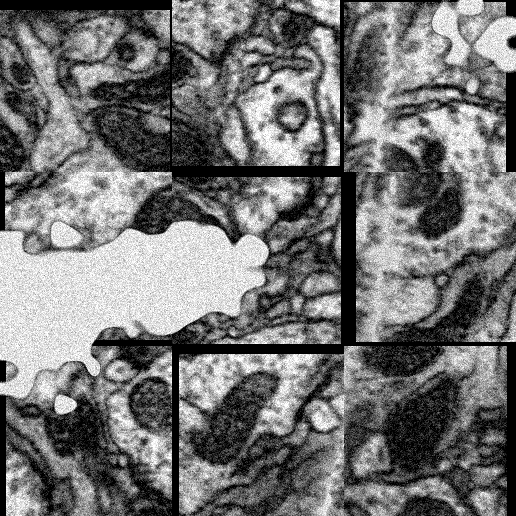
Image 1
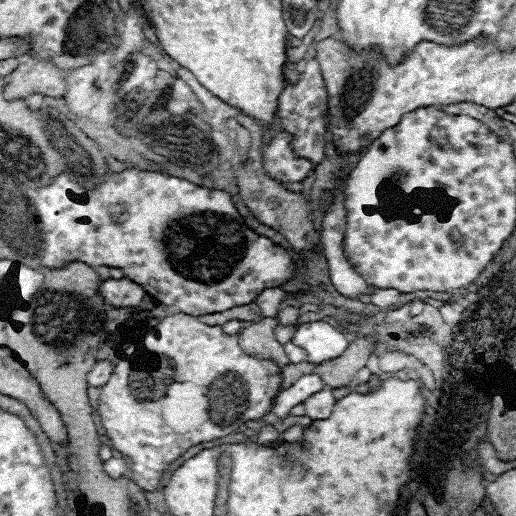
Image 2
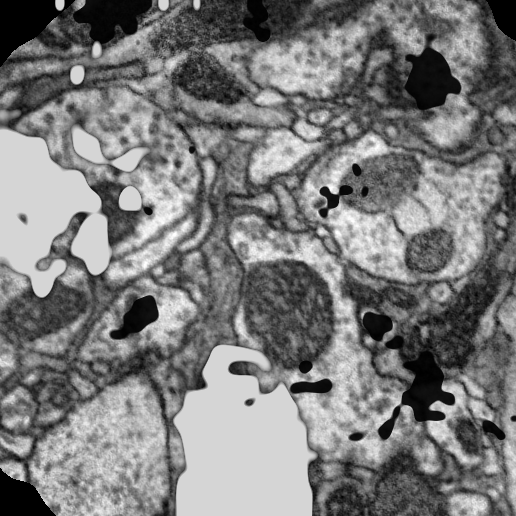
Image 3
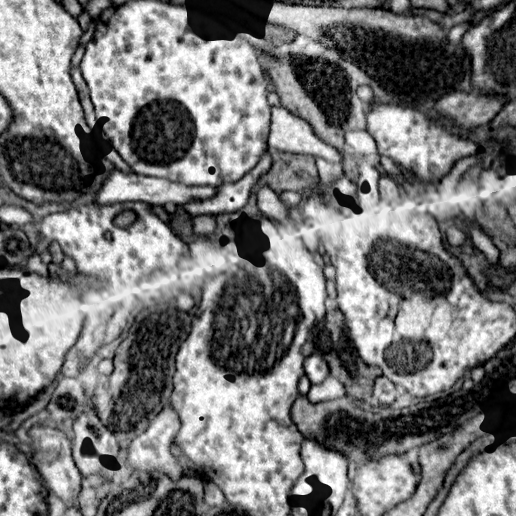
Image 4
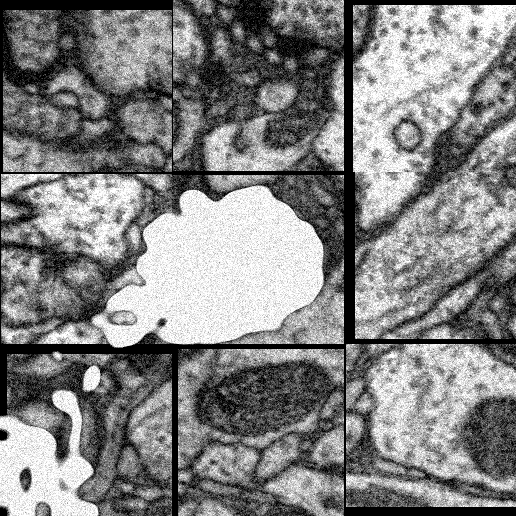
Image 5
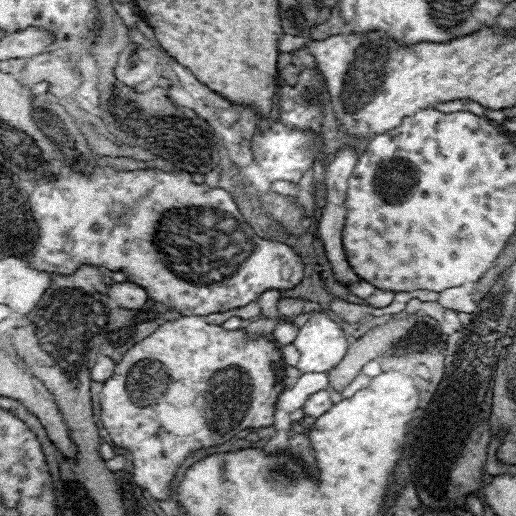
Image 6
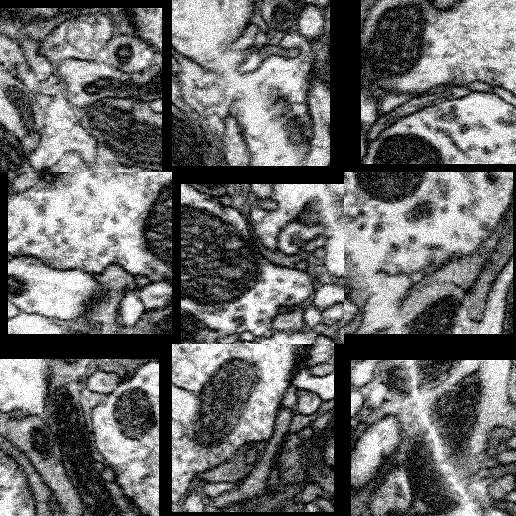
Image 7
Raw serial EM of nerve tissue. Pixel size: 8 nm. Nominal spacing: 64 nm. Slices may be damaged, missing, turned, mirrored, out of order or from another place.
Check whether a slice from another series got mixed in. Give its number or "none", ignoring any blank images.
5

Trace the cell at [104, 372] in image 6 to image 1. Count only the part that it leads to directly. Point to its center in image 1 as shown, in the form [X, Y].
[121, 370]

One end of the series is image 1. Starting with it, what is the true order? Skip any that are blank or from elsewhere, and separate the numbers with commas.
1, 7, 4, 3, 6, 2

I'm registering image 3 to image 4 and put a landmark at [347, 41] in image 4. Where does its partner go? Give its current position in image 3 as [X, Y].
[197, 26]

